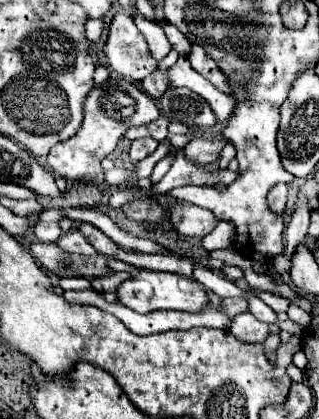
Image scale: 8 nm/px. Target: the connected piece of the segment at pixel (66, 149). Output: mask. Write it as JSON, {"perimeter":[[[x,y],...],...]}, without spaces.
{"perimeter":[[[111,76],[107,84],[93,88],[89,92],[89,100],[85,100],[85,120],[81,130],[73,136],[73,140],[65,140],[55,144],[45,158],[45,164],[55,174],[71,180],[71,182],[89,182],[101,186],[105,180],[105,172],[101,168],[101,160],[117,148],[117,142],[131,126],[143,126],[157,120],[161,114],[155,102],[139,90],[133,82]]]}

